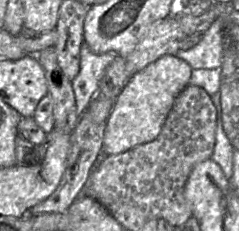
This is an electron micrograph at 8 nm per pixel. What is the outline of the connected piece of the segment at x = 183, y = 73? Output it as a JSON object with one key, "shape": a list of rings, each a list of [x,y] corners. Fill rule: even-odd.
{"shape":[[[163,55],[133,75],[117,97],[102,143],[105,155],[116,155],[157,138],[176,97],[190,84],[193,69],[183,59]]]}

